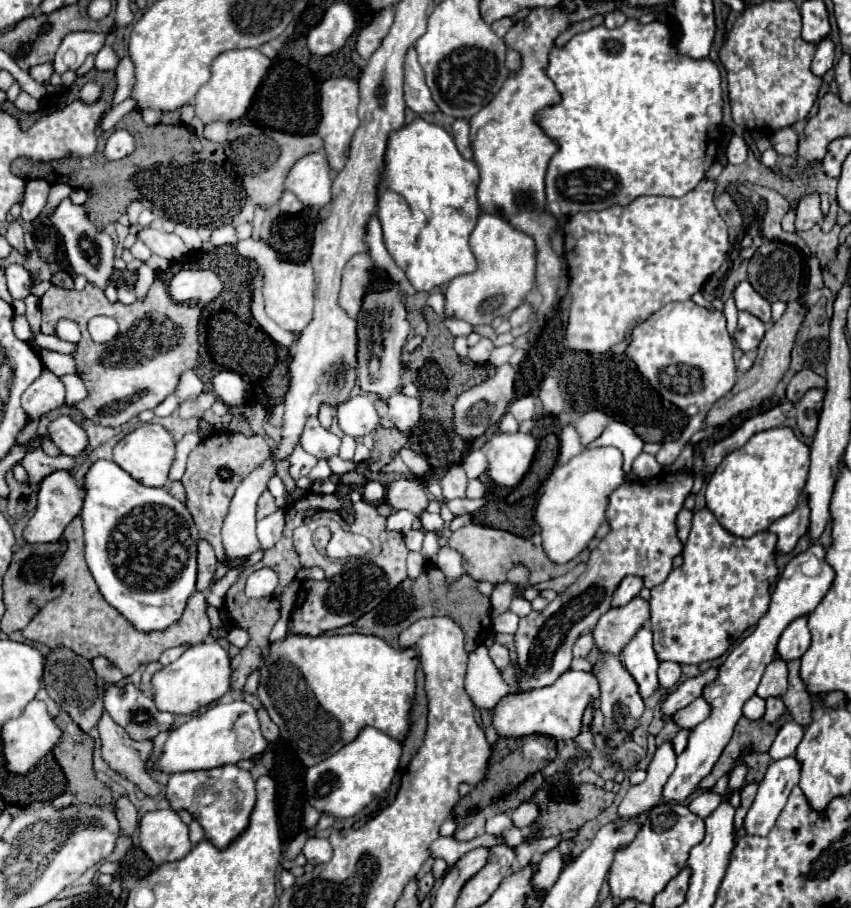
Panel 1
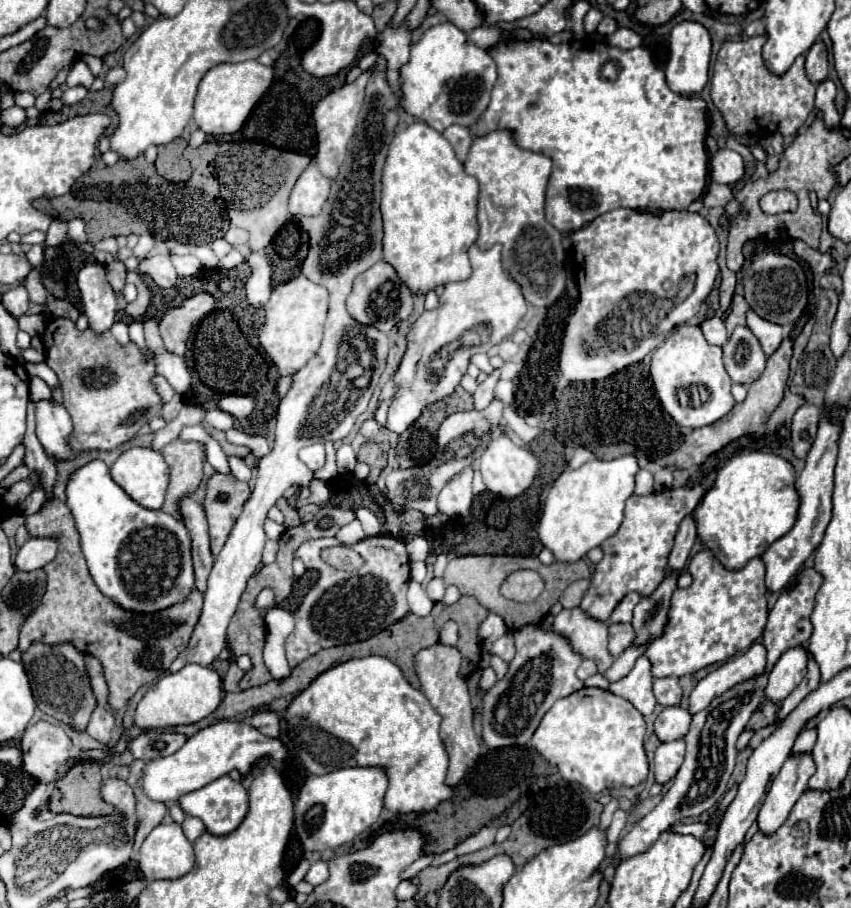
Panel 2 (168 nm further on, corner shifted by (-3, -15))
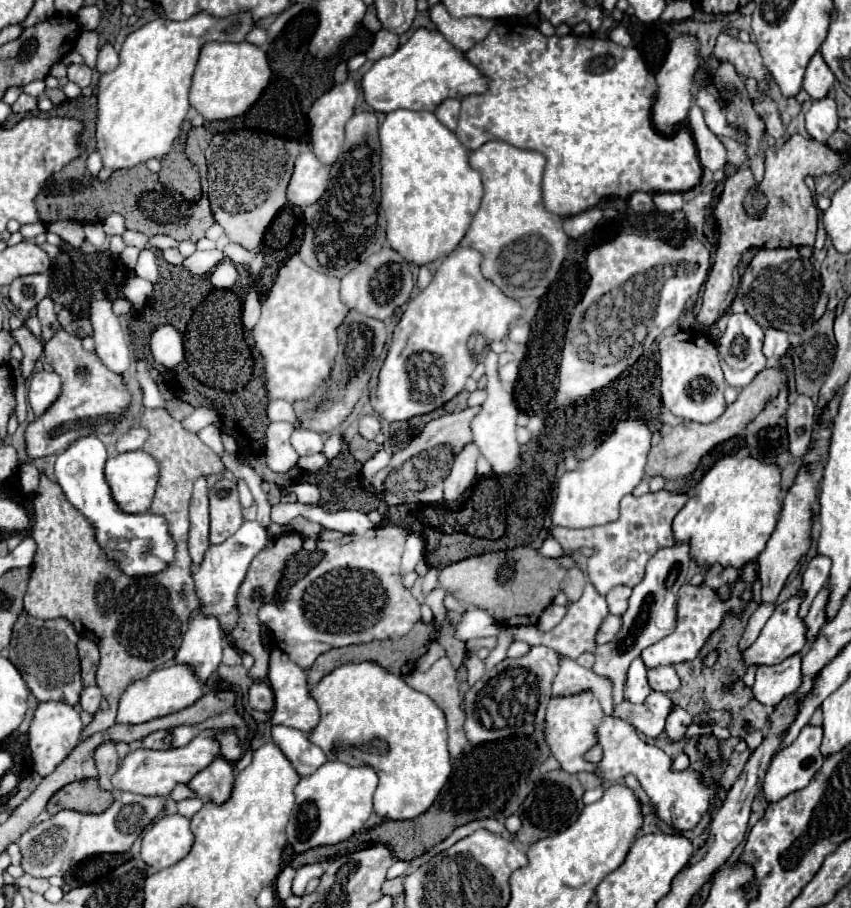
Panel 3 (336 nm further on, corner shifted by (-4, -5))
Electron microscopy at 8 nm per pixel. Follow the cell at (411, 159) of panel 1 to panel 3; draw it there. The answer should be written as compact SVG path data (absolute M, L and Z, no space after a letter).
M398 109L398 111L392 111L386 115L386 121L380 125L380 145L382 145L382 207L388 215L388 227L386 227L386 237L388 237L388 245L398 251L404 261L416 265L416 267L422 267L422 265L428 265L440 257L446 257L450 255L458 245L460 241L464 239L464 235L468 233L470 229L470 223L476 215L476 211L480 209L480 203L482 203L482 181L480 181L480 173L474 171L470 165L468 165L468 151L466 147L458 141L458 137L446 129L434 113L430 111L408 111L408 109Z

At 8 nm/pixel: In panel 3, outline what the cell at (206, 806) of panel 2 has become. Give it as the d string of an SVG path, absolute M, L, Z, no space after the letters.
M216 757L206 769L202 769L188 787L200 797L202 801L212 801L216 805L222 805L230 799L234 789L234 771L232 763L228 763L224 757Z

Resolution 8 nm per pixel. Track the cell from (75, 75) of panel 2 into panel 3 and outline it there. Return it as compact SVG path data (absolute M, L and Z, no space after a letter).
M70 65L68 79L80 87L88 87L92 83L92 69L88 65Z

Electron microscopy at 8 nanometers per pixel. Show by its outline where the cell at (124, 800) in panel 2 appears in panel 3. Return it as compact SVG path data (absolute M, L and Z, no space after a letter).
M104 743L96 749L96 765L98 765L98 783L106 791L114 791L112 775L120 767L120 757L116 753L114 743Z

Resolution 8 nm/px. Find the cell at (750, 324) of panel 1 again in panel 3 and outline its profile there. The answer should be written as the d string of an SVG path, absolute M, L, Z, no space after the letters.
M732 313L730 315L728 327L716 343L718 355L720 355L720 365L724 371L724 379L728 381L728 385L742 389L766 367L766 357L762 353L762 341L764 341L764 331L748 313Z

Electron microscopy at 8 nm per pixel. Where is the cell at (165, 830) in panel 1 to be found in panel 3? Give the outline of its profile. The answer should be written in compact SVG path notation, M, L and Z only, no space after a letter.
M166 815L142 837L141 858L154 869L166 869L184 859L194 843L190 821L182 815Z

